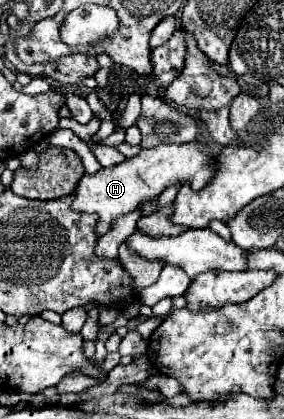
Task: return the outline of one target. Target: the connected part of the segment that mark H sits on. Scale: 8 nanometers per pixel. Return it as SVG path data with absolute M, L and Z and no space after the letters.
M188 142L188 144L162 144L150 150L140 150L134 158L120 162L118 166L112 168L102 168L98 174L90 176L84 174L78 182L76 188L76 198L72 202L72 208L78 212L94 212L98 214L98 226L96 232L102 236L104 232L110 230L112 222L122 216L128 214L136 208L140 208L142 204L156 200L168 186L176 184L176 182L190 182L194 190L204 188L210 178L214 176L214 166L212 162L212 154L208 152L208 148L204 144L198 142Z

